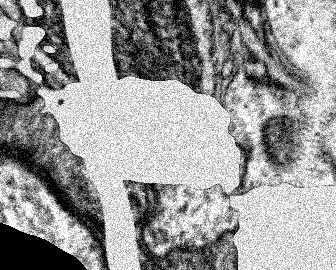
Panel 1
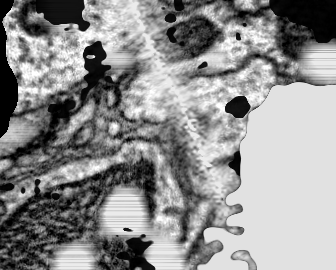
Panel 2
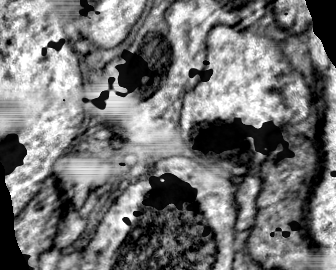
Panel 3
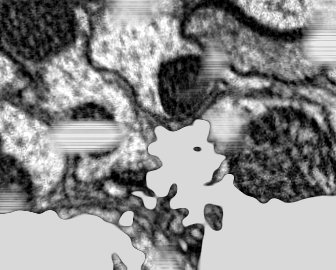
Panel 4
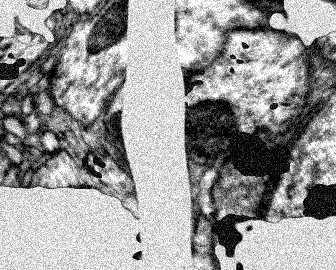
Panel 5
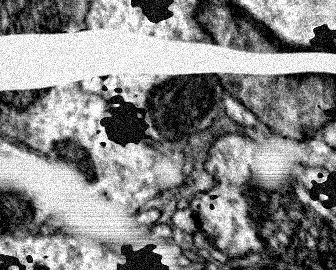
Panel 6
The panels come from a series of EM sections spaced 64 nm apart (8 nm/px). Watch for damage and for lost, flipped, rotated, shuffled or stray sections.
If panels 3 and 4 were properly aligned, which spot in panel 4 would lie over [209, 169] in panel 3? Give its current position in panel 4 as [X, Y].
[201, 107]

